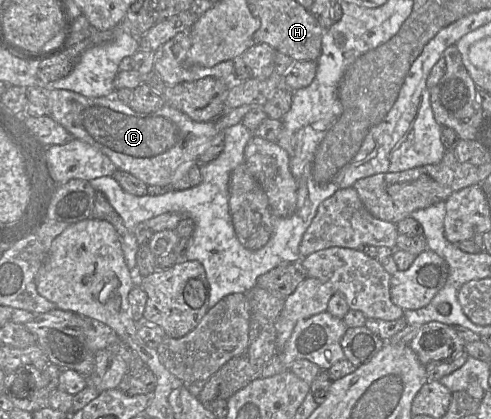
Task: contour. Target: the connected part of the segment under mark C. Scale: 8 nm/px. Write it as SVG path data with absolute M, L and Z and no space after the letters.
M69 90L48 92L49 116L74 138L105 154L116 169L132 174L148 186L179 181L198 162L202 149L224 129L241 123L252 106L226 111L212 121L194 121L176 108L164 104L152 112L136 112L114 96L89 98Z

